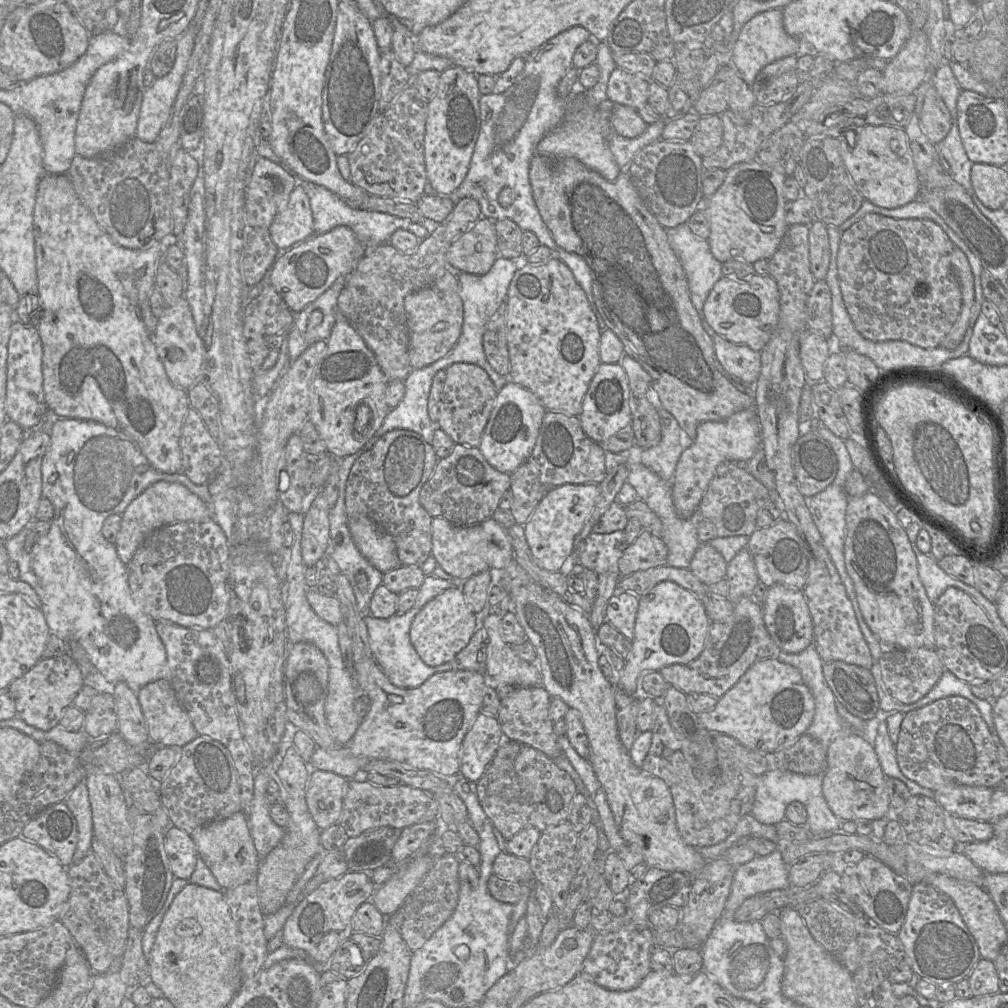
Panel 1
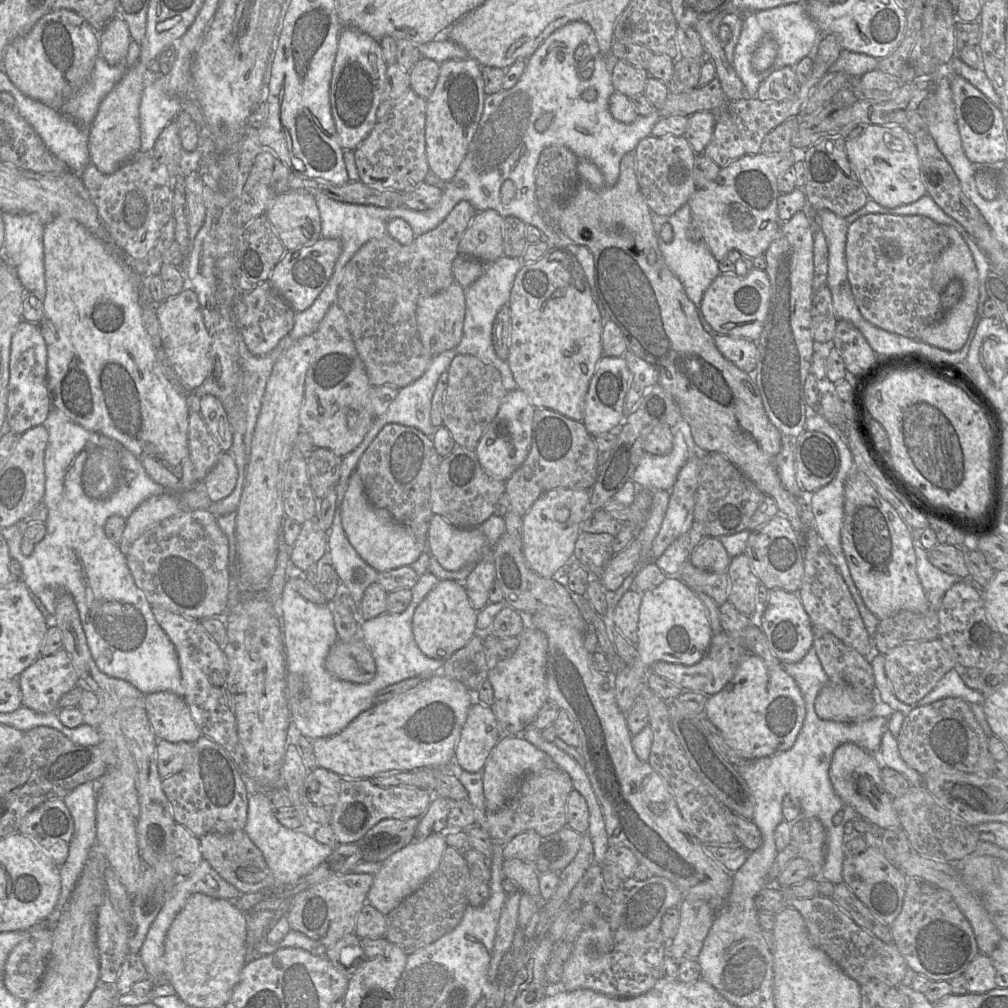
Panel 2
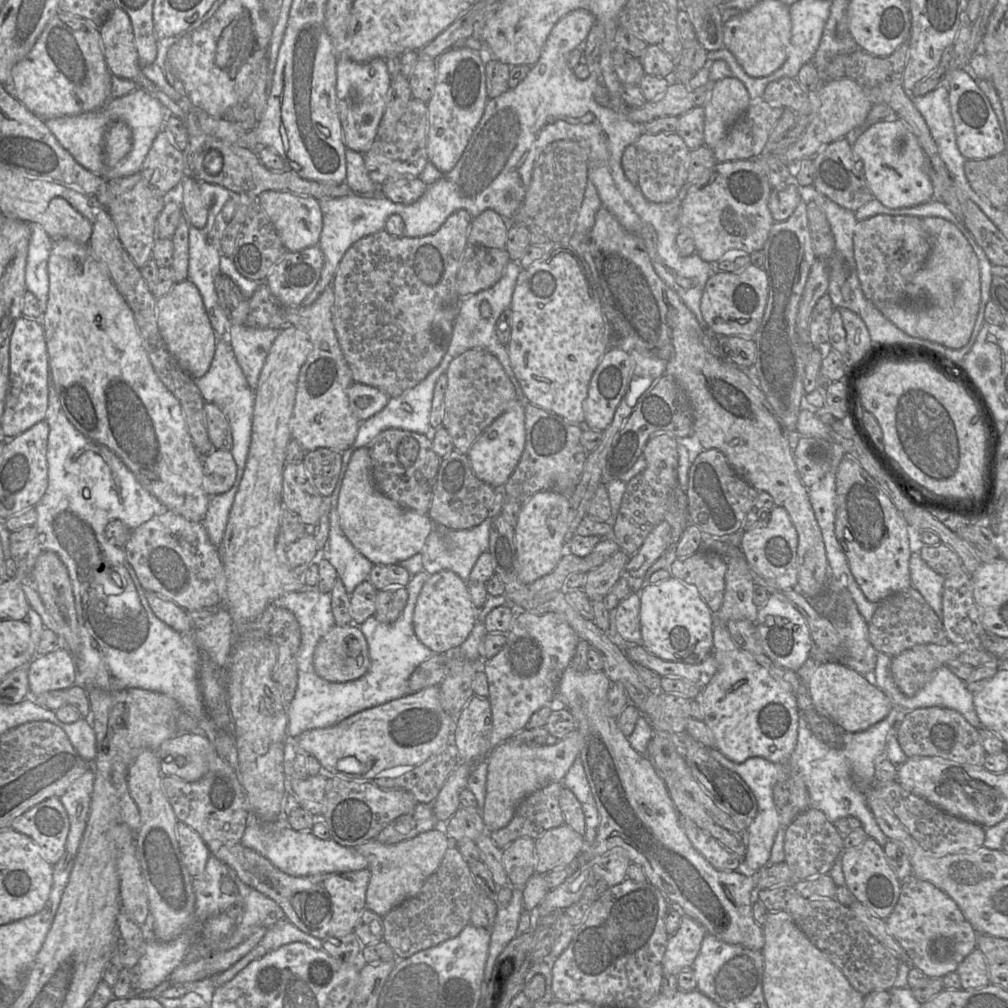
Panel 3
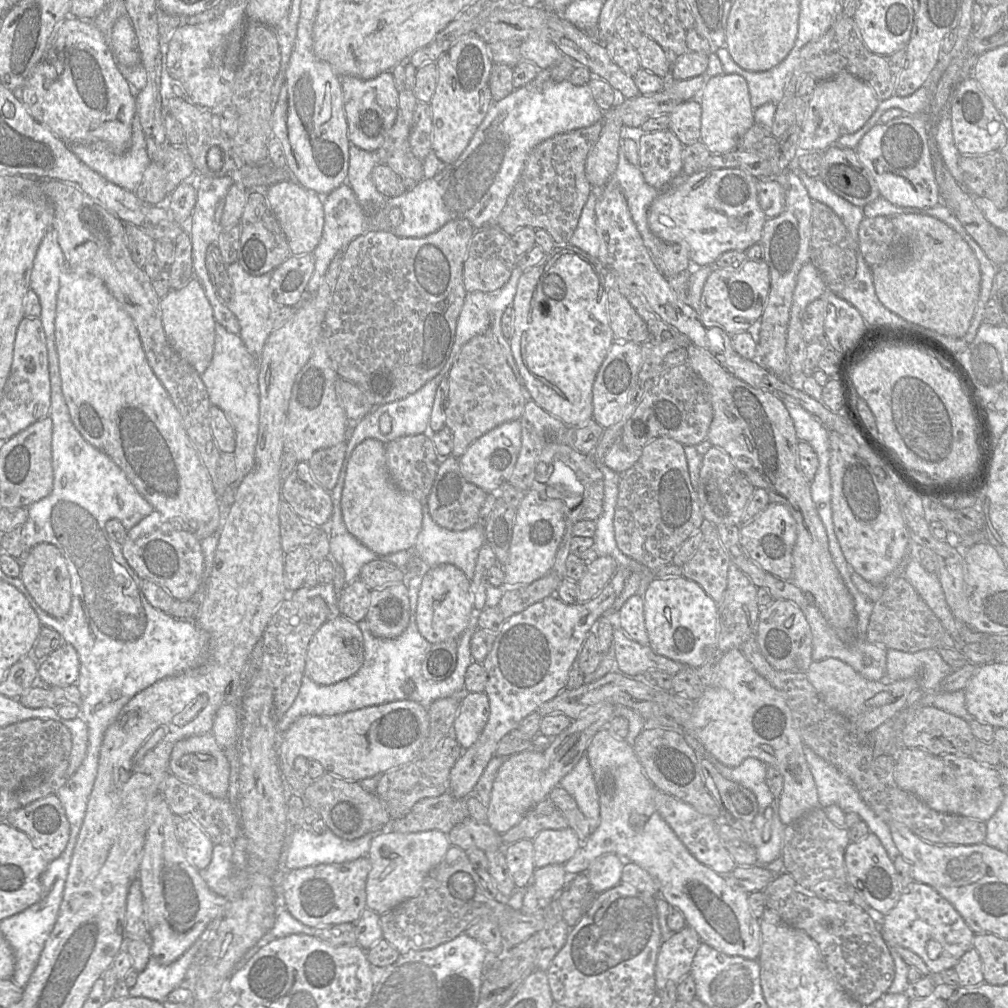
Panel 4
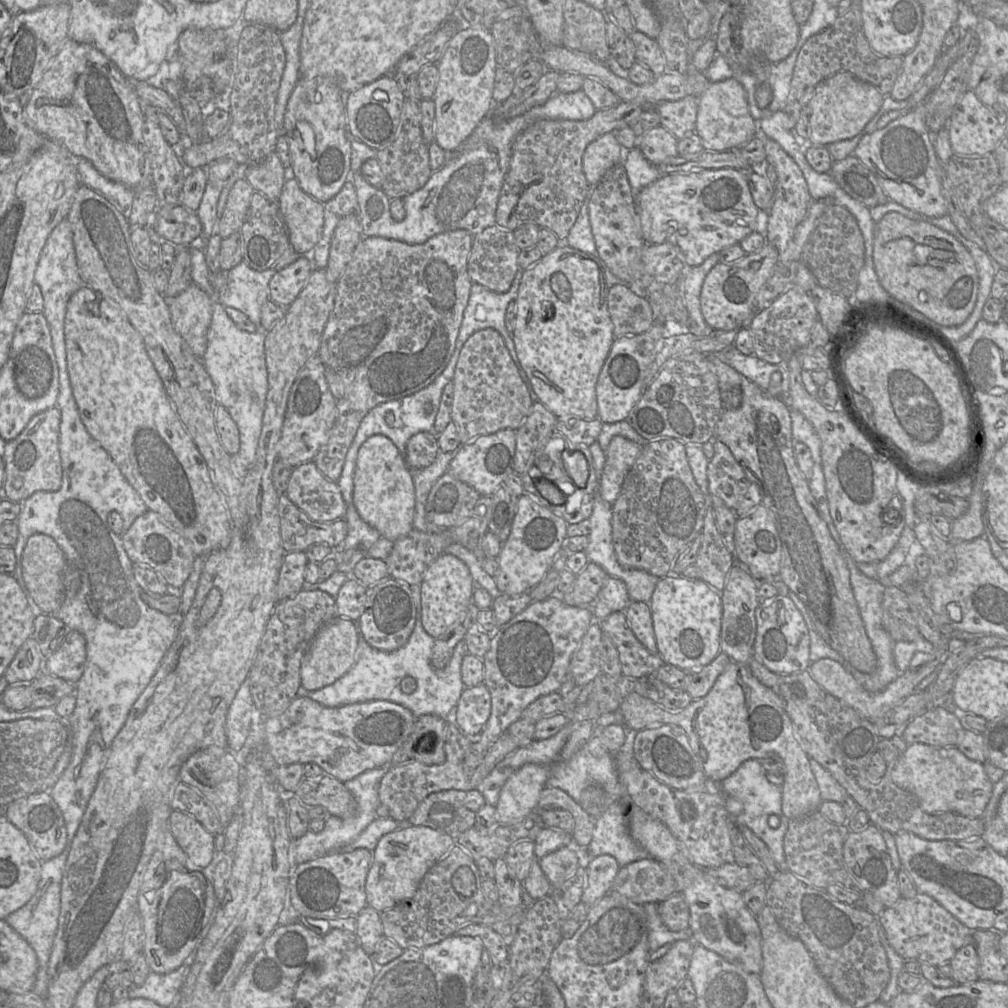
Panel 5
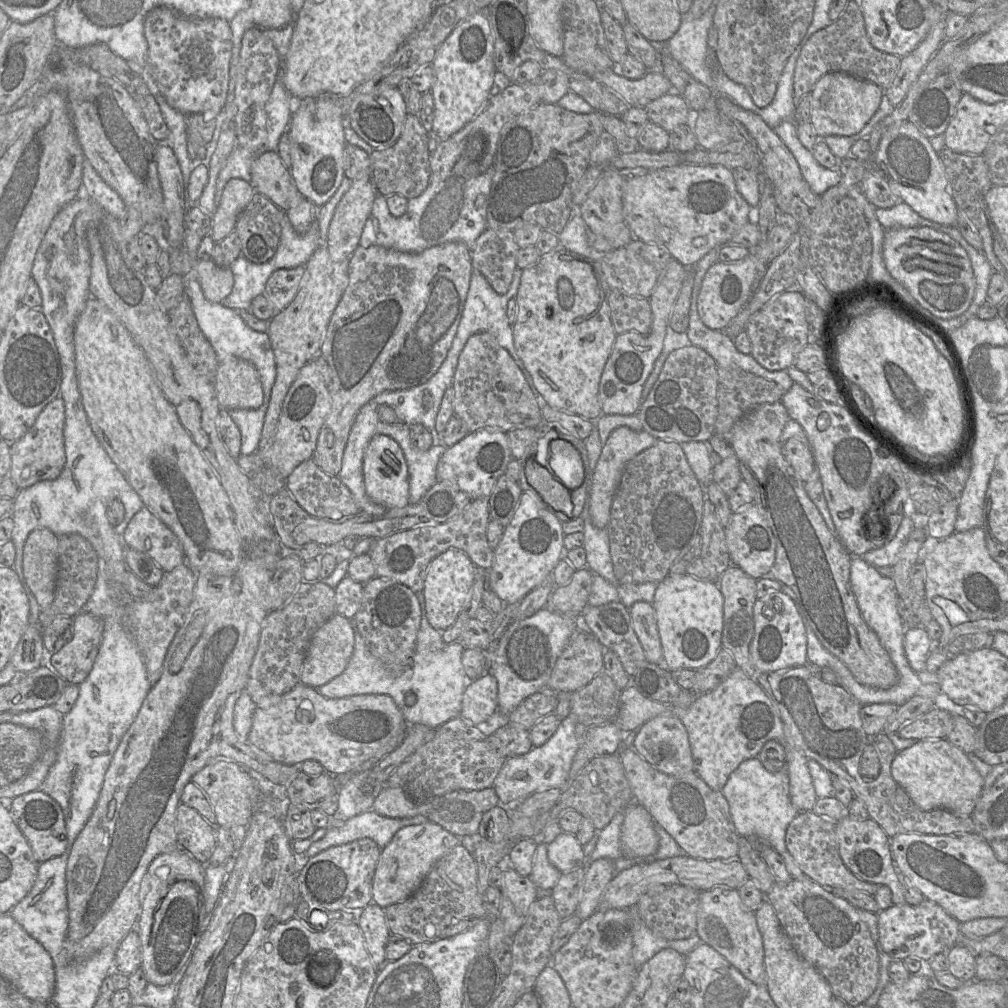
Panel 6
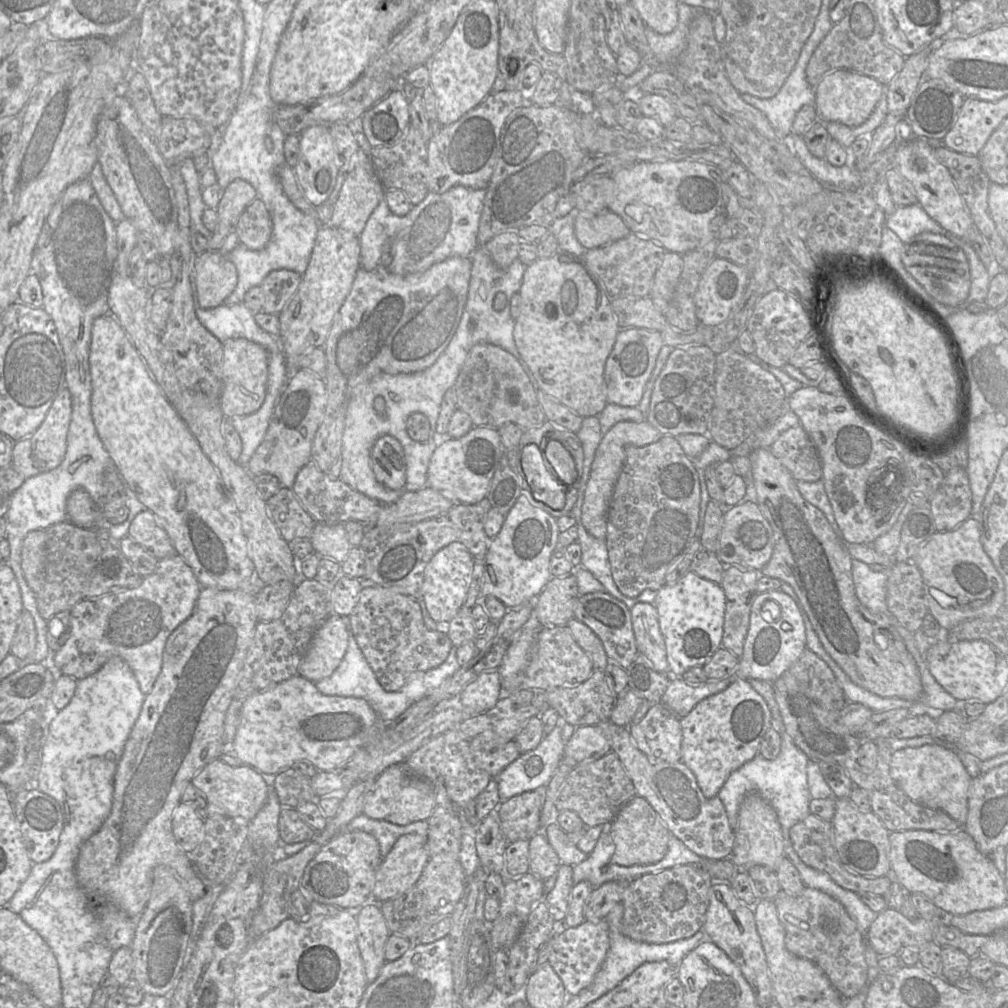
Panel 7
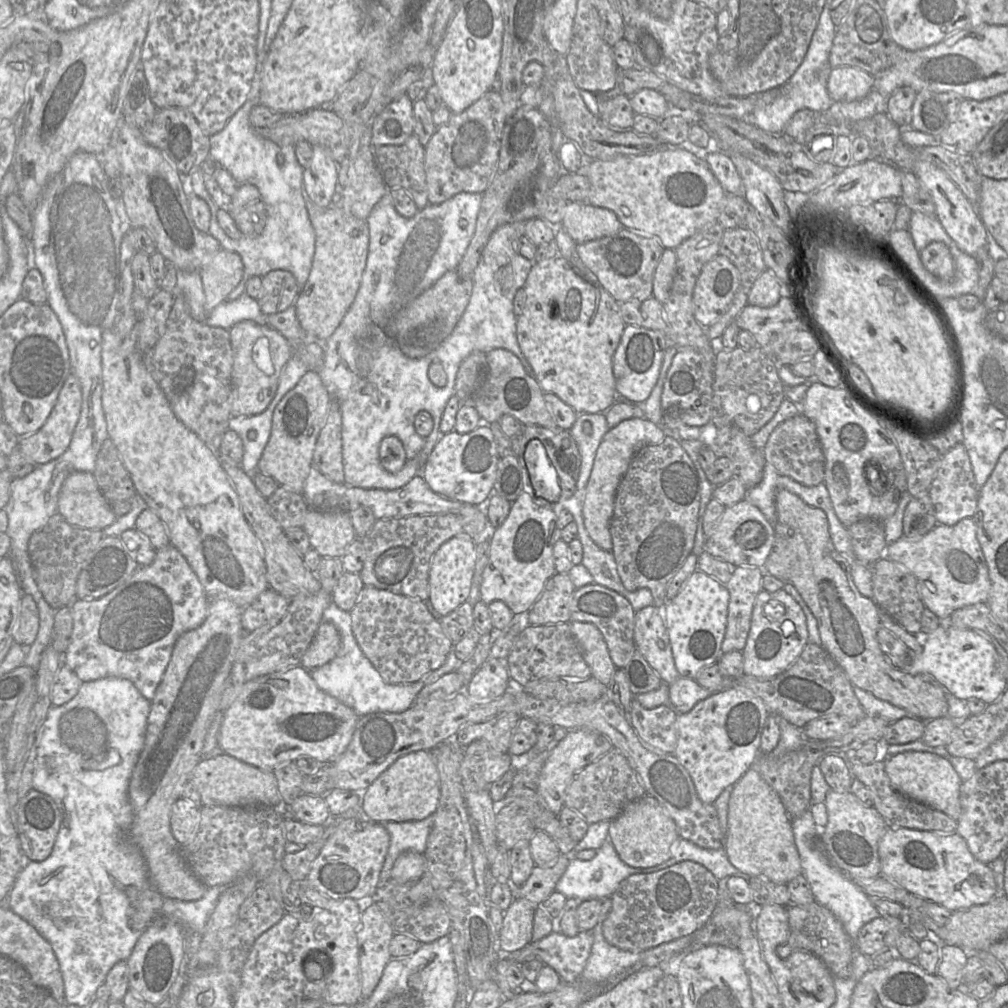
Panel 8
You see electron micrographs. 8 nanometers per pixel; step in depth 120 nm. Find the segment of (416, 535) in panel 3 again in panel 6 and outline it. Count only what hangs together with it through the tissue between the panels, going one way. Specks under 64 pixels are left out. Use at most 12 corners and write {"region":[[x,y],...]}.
{"region":[[375,435],[363,457],[367,496],[390,508],[409,504],[400,445]]}

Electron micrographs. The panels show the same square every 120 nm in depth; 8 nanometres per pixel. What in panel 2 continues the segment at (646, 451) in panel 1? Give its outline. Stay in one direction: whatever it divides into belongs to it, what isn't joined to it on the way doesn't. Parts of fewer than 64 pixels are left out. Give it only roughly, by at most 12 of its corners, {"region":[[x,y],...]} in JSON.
{"region":[[678,427],[672,450],[644,453],[630,480],[649,491],[671,491],[688,460]]}

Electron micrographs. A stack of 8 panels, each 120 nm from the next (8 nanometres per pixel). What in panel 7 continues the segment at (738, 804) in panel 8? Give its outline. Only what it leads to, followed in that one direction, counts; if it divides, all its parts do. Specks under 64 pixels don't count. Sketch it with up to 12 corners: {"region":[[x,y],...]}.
{"region":[[742,803],[729,858],[739,870],[775,871],[786,857],[772,806]]}

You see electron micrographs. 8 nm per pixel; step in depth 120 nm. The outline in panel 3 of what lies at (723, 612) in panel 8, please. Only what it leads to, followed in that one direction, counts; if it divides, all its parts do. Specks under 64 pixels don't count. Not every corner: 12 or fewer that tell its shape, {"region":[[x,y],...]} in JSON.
{"region":[[676,577],[640,591],[642,646],[665,661],[713,654],[713,613]]}

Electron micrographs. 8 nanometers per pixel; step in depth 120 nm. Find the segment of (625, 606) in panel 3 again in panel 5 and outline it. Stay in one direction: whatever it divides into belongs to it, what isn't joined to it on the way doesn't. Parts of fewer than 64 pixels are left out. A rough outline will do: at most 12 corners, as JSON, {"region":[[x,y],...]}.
{"region":[[631,601],[626,619],[636,638],[658,653],[649,603]]}

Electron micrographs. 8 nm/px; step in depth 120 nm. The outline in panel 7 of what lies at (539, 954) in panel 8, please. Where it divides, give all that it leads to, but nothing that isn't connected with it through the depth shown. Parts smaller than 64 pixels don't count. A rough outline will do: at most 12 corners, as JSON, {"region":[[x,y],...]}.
{"region":[[605,919],[564,927],[548,962],[569,996],[587,988],[609,949]]}

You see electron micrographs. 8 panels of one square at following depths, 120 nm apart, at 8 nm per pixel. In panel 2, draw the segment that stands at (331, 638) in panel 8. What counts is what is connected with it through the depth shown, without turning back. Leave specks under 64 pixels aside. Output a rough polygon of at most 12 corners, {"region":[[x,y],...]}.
{"region":[[361,637],[338,639],[324,665],[332,677],[368,683],[375,660]]}

